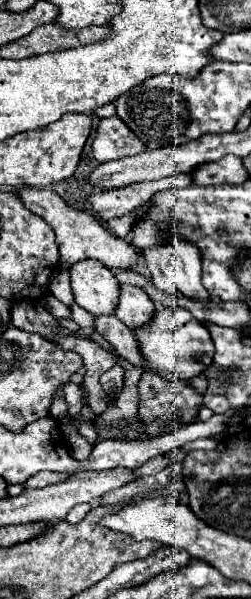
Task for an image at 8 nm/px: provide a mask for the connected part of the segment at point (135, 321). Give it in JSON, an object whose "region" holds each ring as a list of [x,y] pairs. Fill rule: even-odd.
{"region":[[[121,286],[119,306],[115,308],[115,316],[131,330],[143,328],[155,314],[155,304],[149,296],[137,286]]]}

